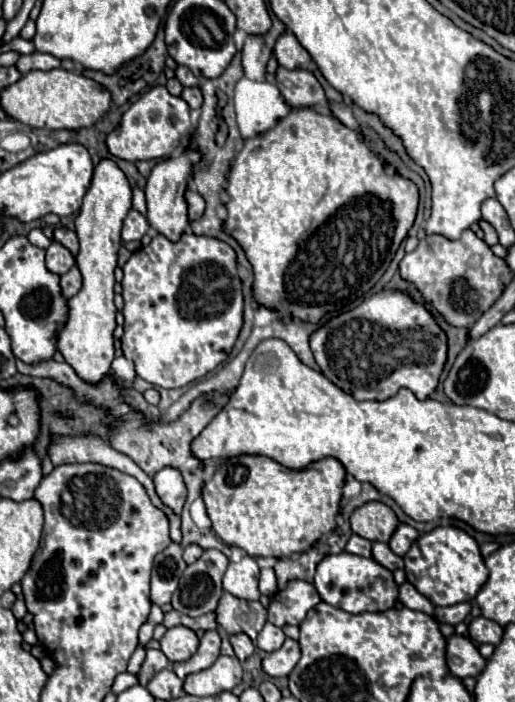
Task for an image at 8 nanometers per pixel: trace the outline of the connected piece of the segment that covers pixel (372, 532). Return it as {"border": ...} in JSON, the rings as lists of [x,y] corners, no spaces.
{"border":[[[366,502],[350,516],[352,532],[378,542],[388,542],[398,526],[396,514],[382,502]]]}

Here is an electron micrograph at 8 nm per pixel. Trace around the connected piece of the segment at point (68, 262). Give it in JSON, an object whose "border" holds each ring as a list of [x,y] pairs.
{"border":[[[52,242],[46,250],[46,268],[58,276],[66,274],[74,266],[74,258],[70,250],[66,250],[60,242]]]}

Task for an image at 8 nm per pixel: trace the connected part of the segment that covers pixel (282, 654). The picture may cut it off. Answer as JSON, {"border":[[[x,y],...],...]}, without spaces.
{"border":[[[286,638],[286,642],[282,644],[282,648],[270,652],[264,660],[262,660],[262,670],[272,676],[272,678],[280,678],[280,676],[288,676],[290,670],[296,666],[300,658],[300,648],[298,642],[292,638]]]}

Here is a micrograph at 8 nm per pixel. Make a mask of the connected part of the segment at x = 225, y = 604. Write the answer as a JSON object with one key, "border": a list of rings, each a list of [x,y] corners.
{"border":[[[228,592],[218,602],[218,624],[228,632],[244,632],[252,640],[258,636],[262,626],[266,624],[266,608],[260,602],[240,600]]]}

